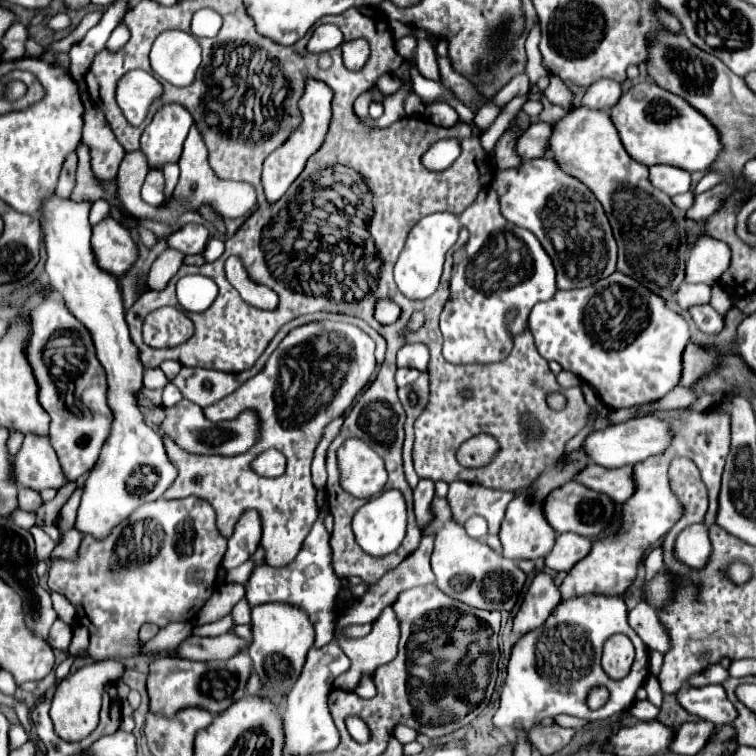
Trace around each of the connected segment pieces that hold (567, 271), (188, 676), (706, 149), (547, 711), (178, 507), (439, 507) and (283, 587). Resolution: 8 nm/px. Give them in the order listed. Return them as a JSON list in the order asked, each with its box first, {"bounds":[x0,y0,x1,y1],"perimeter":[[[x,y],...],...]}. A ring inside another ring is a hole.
[{"bounds":[492,156,616,290],"perimeter":[[[542,156],[524,160],[520,168],[500,170],[492,188],[498,192],[502,216],[530,230],[552,258],[558,290],[586,288],[616,272],[616,240],[600,202],[588,186],[566,174],[556,160]]]},{"bounds":[146,652,250,718],"perimeter":[[[240,652],[232,660],[214,662],[194,662],[184,658],[162,658],[150,664],[146,690],[150,698],[150,712],[164,718],[176,716],[184,708],[204,708],[214,716],[228,710],[234,702],[244,698],[246,680],[250,676],[250,656]]]},{"bounds":[610,82,724,172],"perimeter":[[[644,82],[632,86],[612,108],[610,118],[618,128],[620,140],[628,154],[646,166],[670,164],[688,172],[708,172],[710,166],[724,152],[718,128],[702,114],[696,112],[684,98],[658,88],[658,84]]]},{"bounds":[492,596,648,732],"perimeter":[[[580,596],[576,600],[564,600],[554,608],[544,628],[528,632],[528,636],[522,636],[512,648],[508,676],[500,694],[500,708],[496,710],[492,722],[498,730],[510,728],[516,732],[530,730],[544,718],[556,718],[560,714],[584,718],[590,722],[606,720],[632,708],[638,688],[642,688],[648,678],[648,660],[648,648],[644,648],[644,642],[628,624],[628,610],[622,596]],[[616,632],[626,634],[636,648],[632,670],[622,680],[608,678],[600,666],[602,644]],[[596,686],[608,688],[610,698],[598,710],[590,710],[586,698]]]},{"bounds":[48,496,226,660],"perimeter":[[[196,496],[180,500],[156,500],[136,510],[124,524],[118,524],[106,540],[92,540],[84,536],[76,562],[52,562],[48,586],[52,592],[66,596],[76,608],[78,624],[90,630],[90,656],[94,660],[132,658],[140,656],[138,630],[146,622],[164,628],[170,622],[194,620],[202,604],[214,592],[214,583],[222,556],[226,552],[226,538],[216,528],[216,516],[206,500]]]},{"bounds":[422,496,526,612],"perimeter":[[[434,496],[432,500],[432,520],[422,528],[422,534],[434,536],[432,552],[432,570],[436,574],[436,586],[468,606],[482,610],[506,610],[510,612],[518,602],[518,596],[524,588],[526,574],[518,568],[516,562],[496,554],[486,542],[474,540],[466,534],[464,526],[458,524],[452,516],[450,504],[446,498]],[[510,578],[510,580],[504,580]]]},{"bounds":[248,514,340,648],"perimeter":[[[324,514],[318,516],[314,522],[310,534],[304,540],[304,546],[296,560],[282,568],[272,566],[258,566],[252,574],[252,580],[248,582],[248,602],[252,606],[278,602],[278,604],[292,604],[306,612],[308,620],[314,624],[316,630],[316,648],[324,648],[334,640],[334,626],[336,626],[336,612],[332,612],[336,596],[340,590],[340,580],[336,578],[336,572],[332,568],[332,548],[330,548],[330,534],[324,528]]]}]

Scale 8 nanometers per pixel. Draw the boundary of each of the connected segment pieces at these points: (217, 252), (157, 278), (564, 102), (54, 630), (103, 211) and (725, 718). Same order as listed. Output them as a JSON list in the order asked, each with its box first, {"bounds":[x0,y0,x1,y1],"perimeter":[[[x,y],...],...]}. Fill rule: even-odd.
[{"bounds":[204,238,224,262],"perimeter":[[[210,238],[208,248],[204,250],[204,258],[206,258],[206,262],[214,262],[214,260],[218,260],[222,254],[224,254],[224,242],[222,242],[222,240],[216,240],[216,238]]]},{"bounds":[146,248,184,290],"perimeter":[[[172,248],[164,250],[150,268],[150,274],[146,280],[148,288],[152,288],[152,290],[164,288],[168,284],[168,280],[178,272],[182,262],[184,262],[184,254],[180,250],[172,250]]]},{"bounds":[546,76,574,110],"perimeter":[[[550,76],[550,86],[546,88],[546,98],[552,102],[552,104],[558,104],[562,106],[564,110],[570,110],[574,108],[574,92],[566,86],[564,80],[560,80],[558,76]]]},{"bounds":[48,620,72,652],"perimeter":[[[56,620],[56,622],[52,624],[52,628],[50,628],[48,644],[50,644],[54,650],[68,652],[70,640],[72,640],[72,628],[70,628],[68,624],[64,624],[62,620]]]},{"bounds":[90,200,110,226],"perimeter":[[[96,200],[94,206],[92,206],[92,210],[90,210],[90,224],[92,224],[92,226],[98,224],[108,212],[110,212],[108,202],[106,202],[106,200]]]},{"bounds":[676,686,738,726],"perimeter":[[[684,686],[676,694],[676,698],[690,714],[714,722],[716,726],[732,724],[738,718],[738,710],[728,700],[726,690],[722,686],[704,686],[704,688]]]}]

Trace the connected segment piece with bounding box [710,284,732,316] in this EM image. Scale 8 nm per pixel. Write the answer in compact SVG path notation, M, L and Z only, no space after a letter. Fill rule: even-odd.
M716 284L716 286L712 286L712 300L710 300L710 304L724 316L726 310L732 306L732 298L728 298L724 288L720 284Z

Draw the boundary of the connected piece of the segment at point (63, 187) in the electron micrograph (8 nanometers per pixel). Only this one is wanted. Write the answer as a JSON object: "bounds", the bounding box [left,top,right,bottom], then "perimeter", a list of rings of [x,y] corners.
{"bounds":[56,152,78,200],"perimeter":[[[72,152],[66,158],[66,164],[60,172],[60,180],[58,180],[58,186],[56,186],[56,196],[62,198],[62,200],[68,200],[74,186],[76,186],[76,164],[78,164],[78,156],[76,156],[76,152]]]}

